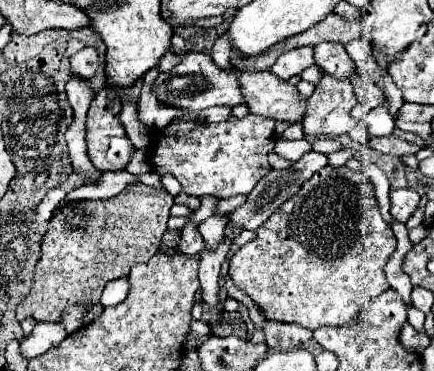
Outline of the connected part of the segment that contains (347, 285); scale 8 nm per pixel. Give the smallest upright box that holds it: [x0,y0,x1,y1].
[228,167,396,329]

